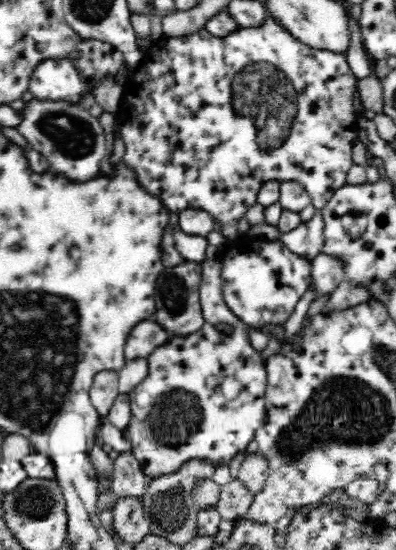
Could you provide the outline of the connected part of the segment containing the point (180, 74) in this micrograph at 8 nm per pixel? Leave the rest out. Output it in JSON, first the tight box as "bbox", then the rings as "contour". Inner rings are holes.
{"bbox":[115,17,358,244],"contour":[[[268,17],[266,20],[266,24],[264,26],[260,26],[260,28],[240,28],[236,30],[234,33],[230,33],[225,37],[215,37],[210,34],[207,29],[200,29],[199,32],[190,33],[189,35],[178,36],[178,38],[166,38],[164,42],[160,40],[160,48],[151,47],[144,54],[144,60],[140,60],[142,63],[142,72],[134,72],[130,77],[130,80],[126,82],[126,87],[124,88],[124,93],[121,96],[123,104],[121,106],[121,110],[118,111],[115,115],[120,120],[120,139],[124,143],[124,147],[126,147],[124,157],[122,158],[123,163],[128,167],[130,171],[134,171],[135,182],[138,182],[138,186],[142,187],[142,190],[150,193],[152,196],[158,197],[164,207],[167,210],[179,212],[185,211],[186,209],[200,209],[206,212],[209,212],[216,223],[221,226],[221,234],[228,240],[231,244],[240,239],[238,235],[238,231],[235,229],[238,224],[238,220],[242,220],[242,216],[246,214],[250,207],[253,207],[254,204],[257,203],[257,194],[258,191],[264,186],[265,183],[269,181],[279,181],[282,183],[283,181],[298,181],[303,184],[303,187],[308,191],[308,194],[311,198],[311,204],[316,208],[317,211],[321,211],[324,208],[325,204],[334,196],[335,192],[342,188],[342,186],[346,185],[346,177],[350,168],[355,165],[352,159],[352,148],[354,148],[354,140],[357,138],[357,122],[358,122],[358,112],[354,109],[353,105],[353,95],[357,88],[357,78],[354,76],[354,73],[350,70],[350,66],[346,61],[346,53],[344,52],[335,52],[334,54],[331,51],[321,51],[318,52],[317,49],[312,48],[310,45],[300,43],[292,35],[286,34],[283,32],[281,28],[278,27],[278,24],[275,24],[275,20],[272,20]],[[250,122],[254,122],[254,126],[256,126],[256,134],[258,136],[250,136]]]}

